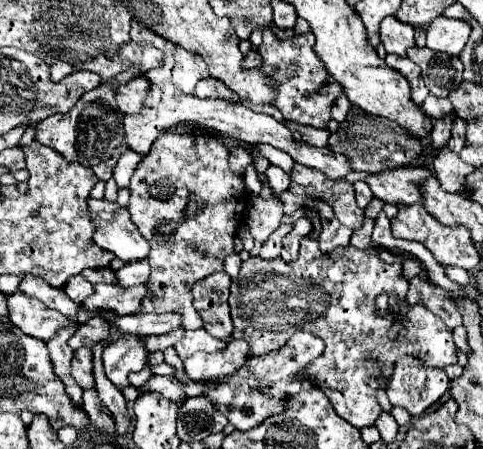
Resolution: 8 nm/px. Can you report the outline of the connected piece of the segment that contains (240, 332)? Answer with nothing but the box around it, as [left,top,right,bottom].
[228,237,456,429]

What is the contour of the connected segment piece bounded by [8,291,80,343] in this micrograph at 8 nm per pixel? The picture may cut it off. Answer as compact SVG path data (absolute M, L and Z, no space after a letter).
M22 291L8 295L8 317L20 331L42 339L44 343L50 341L50 337L54 337L54 333L62 327L80 327L76 321L70 321L66 315L44 307L40 301L24 295Z

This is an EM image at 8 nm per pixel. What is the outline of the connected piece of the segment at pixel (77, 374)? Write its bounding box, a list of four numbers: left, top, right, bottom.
[72,347,96,389]

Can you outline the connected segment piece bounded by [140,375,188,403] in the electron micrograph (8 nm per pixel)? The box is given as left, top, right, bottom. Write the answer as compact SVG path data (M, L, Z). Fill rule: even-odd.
M152 375L148 383L144 383L140 387L140 391L158 391L160 395L176 401L176 403L184 403L188 397L184 393L184 383L178 381L176 377L164 377L164 375Z

